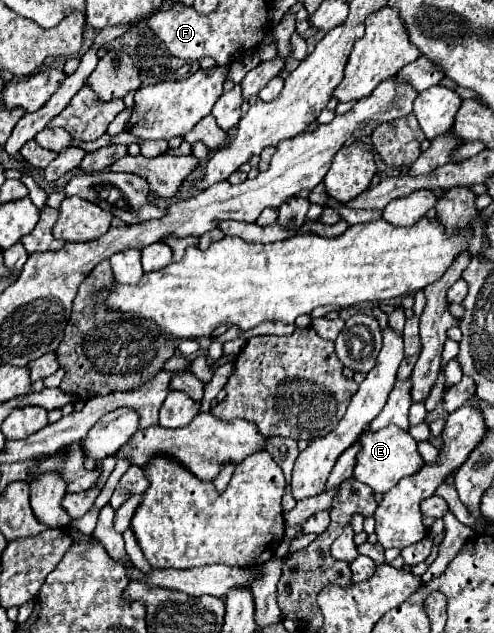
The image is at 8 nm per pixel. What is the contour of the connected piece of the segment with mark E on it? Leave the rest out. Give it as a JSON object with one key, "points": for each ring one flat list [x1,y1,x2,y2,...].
{"points":[[384,427,380,431,364,431,358,439,360,451,356,455,354,477,368,485,374,493,386,493,392,489,402,477,420,471,424,459,416,451,416,441,410,437,408,431,400,431,400,427]]}

